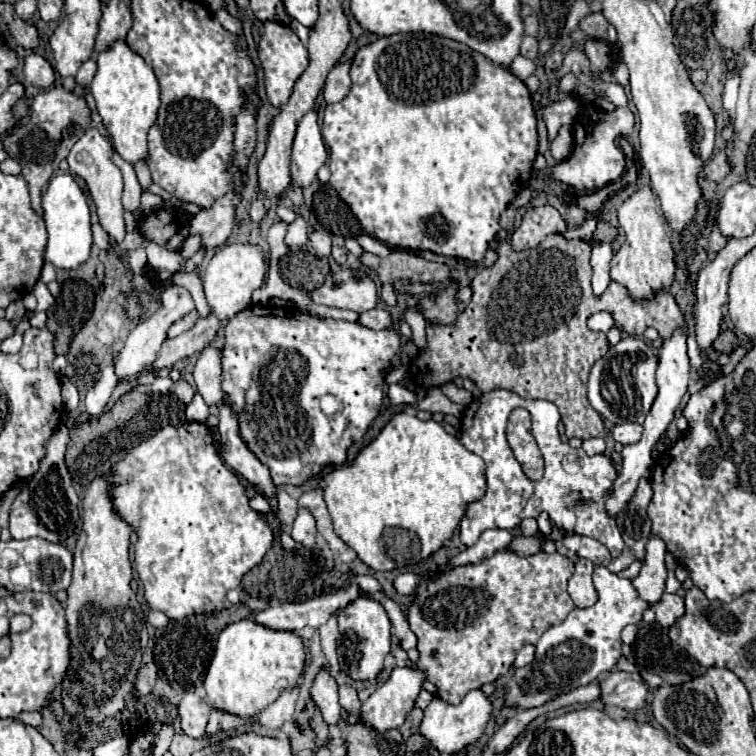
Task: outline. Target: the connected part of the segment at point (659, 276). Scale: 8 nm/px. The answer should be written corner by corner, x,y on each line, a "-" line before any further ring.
648,185
640,187
618,207
618,221
626,233
626,243
614,253
610,261
610,277
622,283
632,299
648,299
654,291
670,287
674,281
674,249
672,249
672,231
662,219
658,199

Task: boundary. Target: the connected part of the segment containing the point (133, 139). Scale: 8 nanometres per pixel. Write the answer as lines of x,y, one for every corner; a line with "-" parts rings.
114,41
108,51
98,53
96,57
98,71
92,77
90,91
96,101
96,109
112,135
112,145
128,163
138,163
140,159
148,159
146,133
156,121
156,113
160,107
160,85
152,71
152,67
134,53
126,41

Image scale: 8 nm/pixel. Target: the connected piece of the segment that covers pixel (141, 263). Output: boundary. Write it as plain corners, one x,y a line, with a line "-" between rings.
144,247
126,251
126,257
128,257
128,265
130,265
136,273
142,273
142,271
144,271
144,267
146,267
146,253
144,253

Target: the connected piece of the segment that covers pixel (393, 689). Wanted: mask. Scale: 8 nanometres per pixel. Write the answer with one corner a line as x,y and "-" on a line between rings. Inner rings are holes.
396,667
390,679
378,687
360,709
360,721
376,731
398,729
414,707
426,675
414,669

